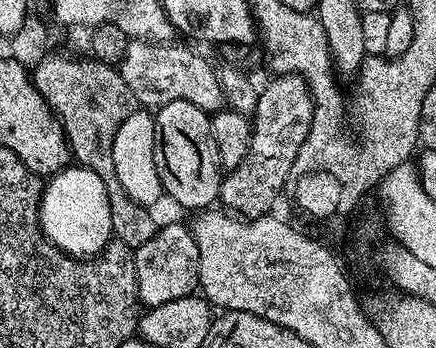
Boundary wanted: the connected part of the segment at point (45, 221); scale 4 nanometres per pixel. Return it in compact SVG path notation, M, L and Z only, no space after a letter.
M76 164L52 175L41 191L39 221L46 238L63 253L79 259L99 254L113 238L111 204L103 180L99 180L95 172Z

